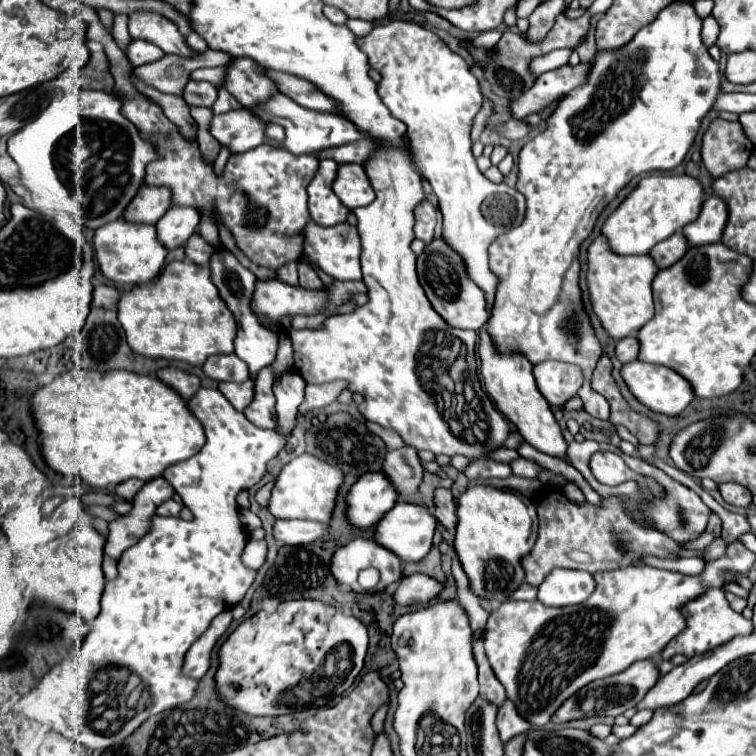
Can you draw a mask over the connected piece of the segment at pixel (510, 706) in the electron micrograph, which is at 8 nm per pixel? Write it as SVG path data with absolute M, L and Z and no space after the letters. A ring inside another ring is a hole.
M506 699L504 705L498 709L496 725L498 725L498 731L500 731L502 743L508 743L514 735L528 733L528 729L530 729L528 721L522 719L522 717L516 713L516 707L514 707L514 703L512 703L510 699Z

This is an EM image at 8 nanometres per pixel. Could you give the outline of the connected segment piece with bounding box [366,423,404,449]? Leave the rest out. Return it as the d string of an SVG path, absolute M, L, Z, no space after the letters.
M366 423L366 425L368 425L368 429L370 429L372 433L376 433L380 439L386 441L388 449L398 449L398 447L404 445L402 437L400 437L394 429L386 429L386 427L380 427L380 425L376 425L376 423Z

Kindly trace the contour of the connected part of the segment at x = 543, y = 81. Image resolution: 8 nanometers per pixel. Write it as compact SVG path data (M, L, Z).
M580 63L576 67L564 65L560 69L542 73L536 79L532 89L528 89L526 93L522 93L518 99L510 103L510 117L524 119L532 113L540 113L544 107L548 107L550 103L558 101L560 97L564 97L566 93L582 85L586 81L588 69L590 69L590 63L586 65Z

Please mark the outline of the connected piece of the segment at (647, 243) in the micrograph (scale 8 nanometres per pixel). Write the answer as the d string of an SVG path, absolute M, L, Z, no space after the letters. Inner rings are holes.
M650 175L644 177L638 187L620 203L620 207L606 219L602 235L610 241L610 247L620 255L644 255L656 243L682 231L688 223L696 221L702 203L704 187L690 175Z

